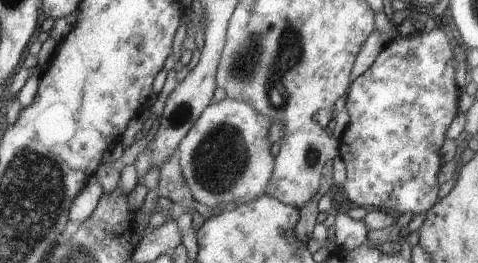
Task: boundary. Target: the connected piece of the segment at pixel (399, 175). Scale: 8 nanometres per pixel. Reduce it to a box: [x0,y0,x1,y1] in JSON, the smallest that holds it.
[338,25,459,215]

